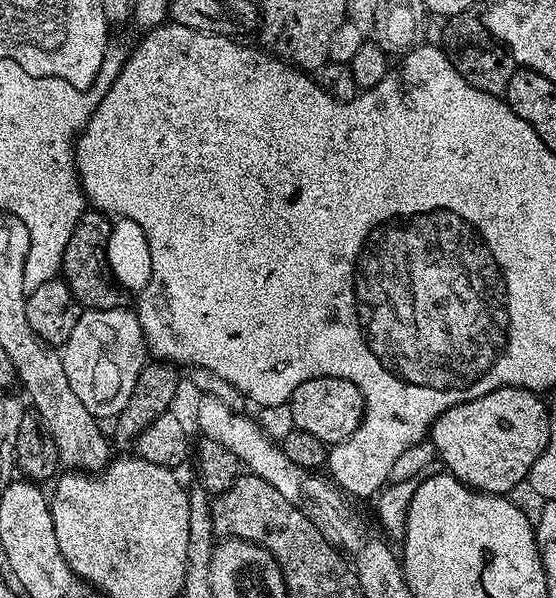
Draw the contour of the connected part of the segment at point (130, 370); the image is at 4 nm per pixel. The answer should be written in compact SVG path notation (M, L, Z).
M128 307L84 309L78 323L74 323L74 331L70 331L70 339L62 346L60 358L74 395L82 399L82 407L98 419L119 418L146 364L144 332L135 312Z

